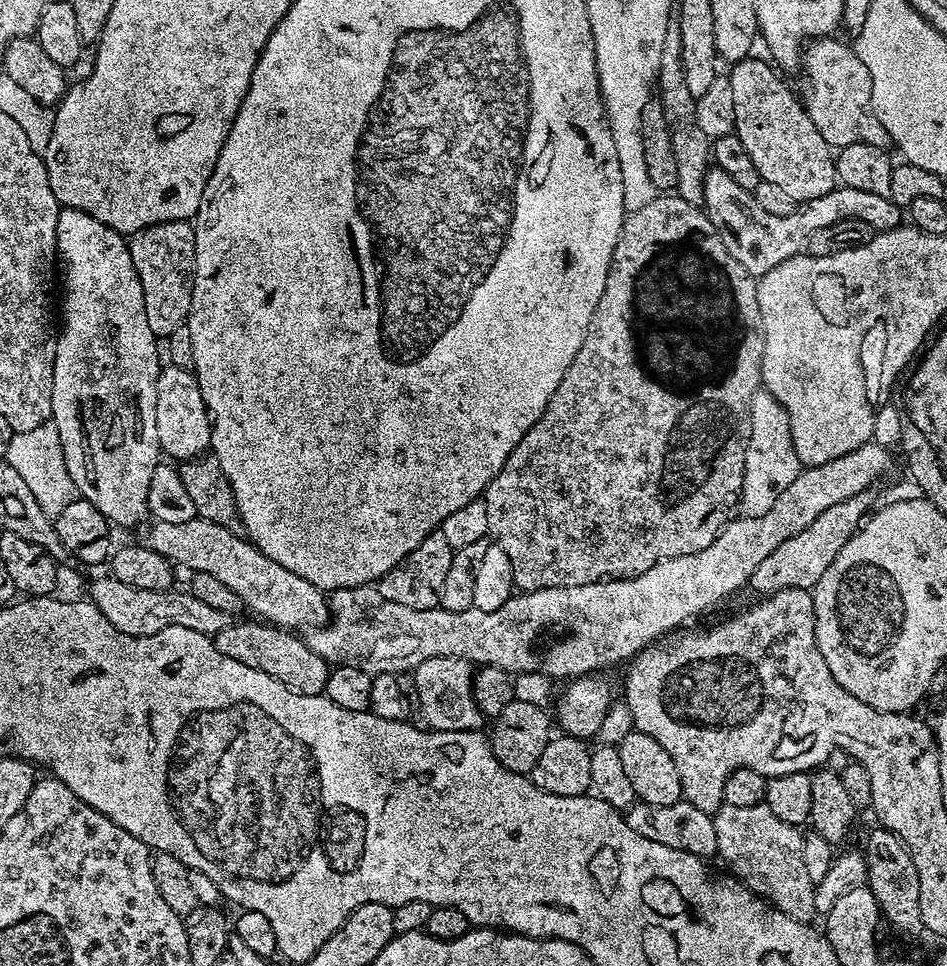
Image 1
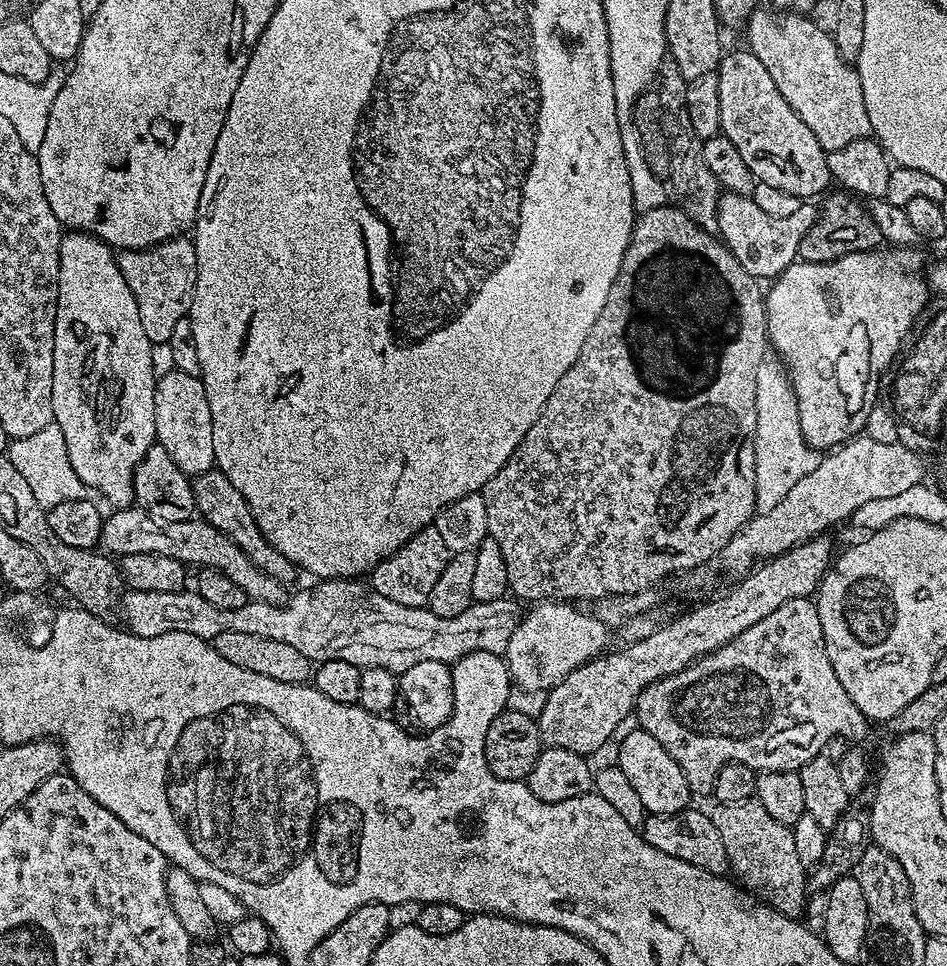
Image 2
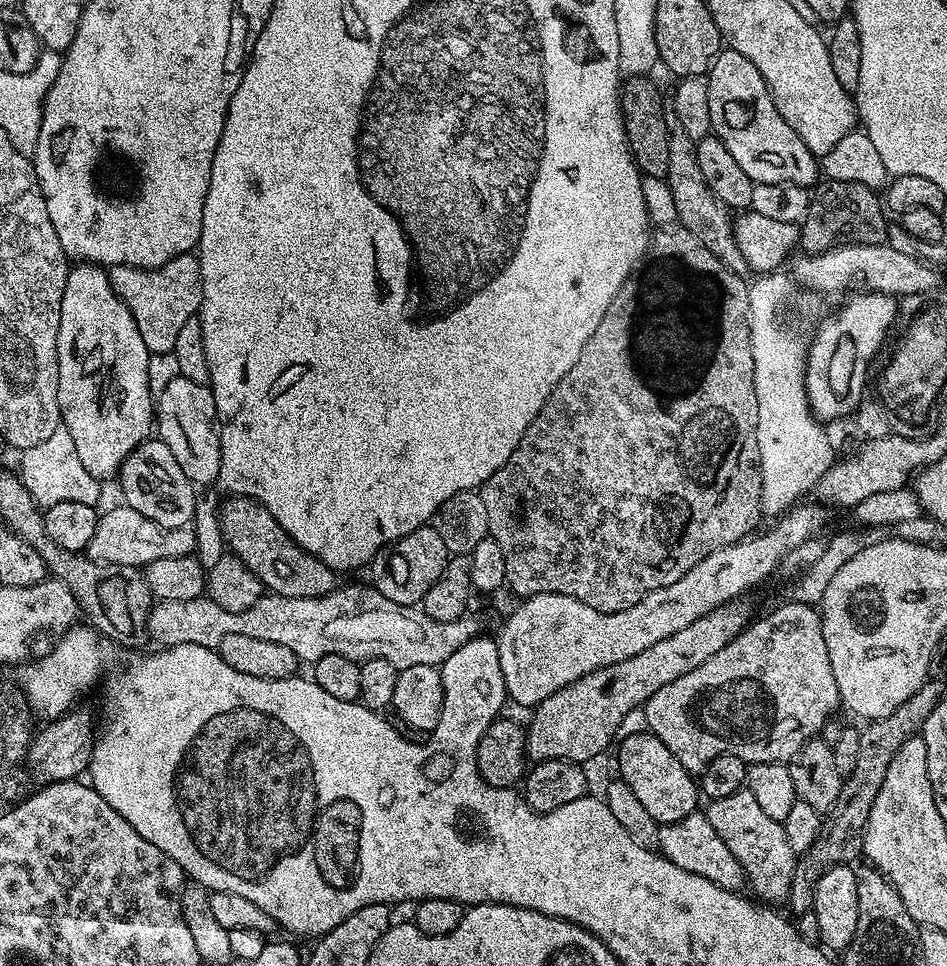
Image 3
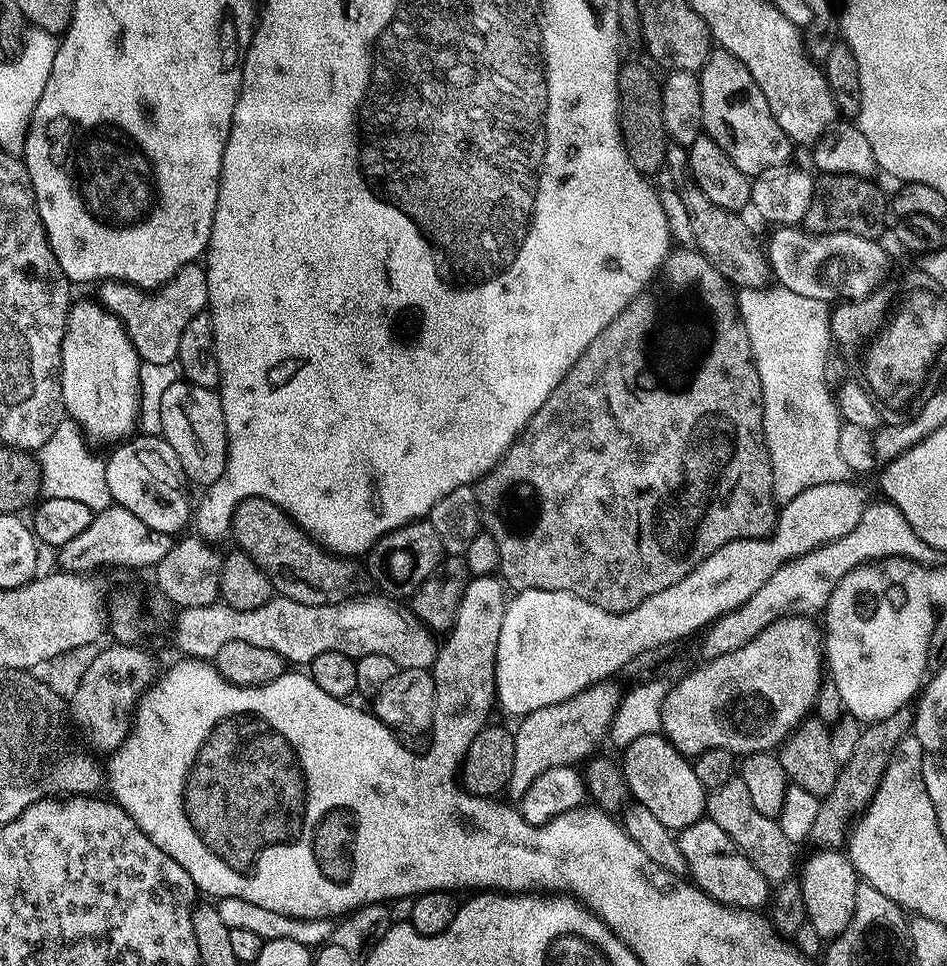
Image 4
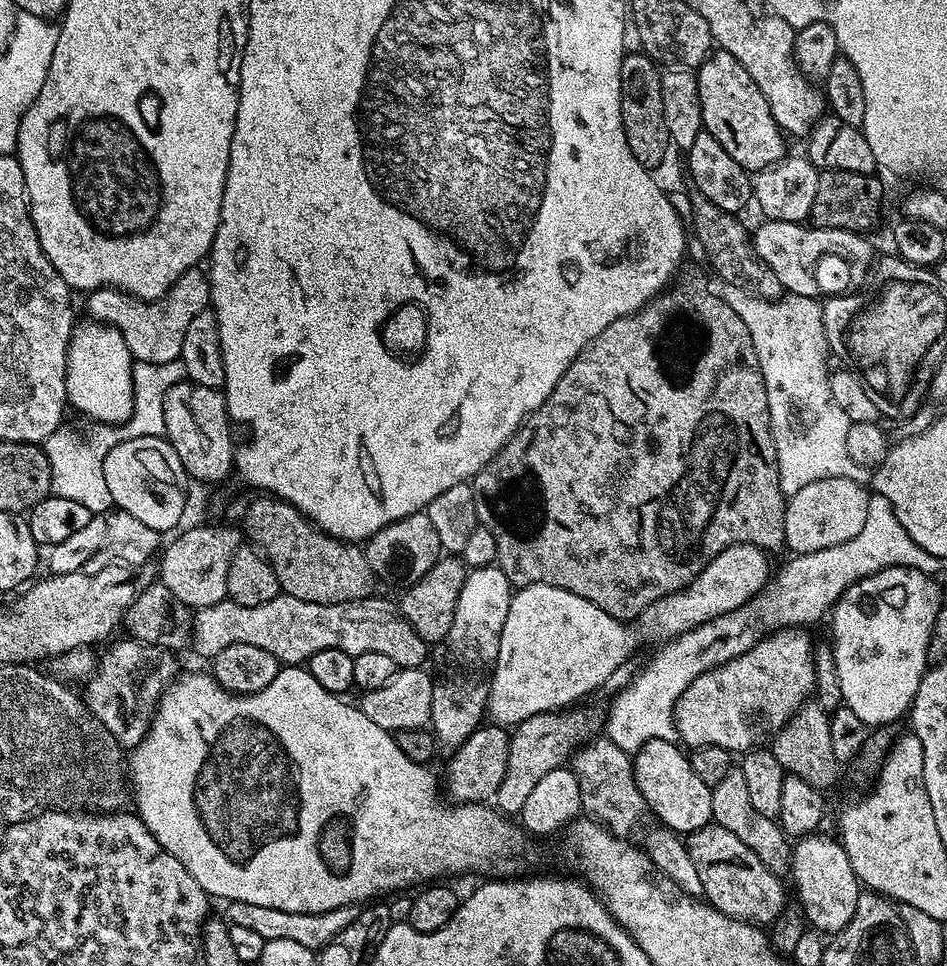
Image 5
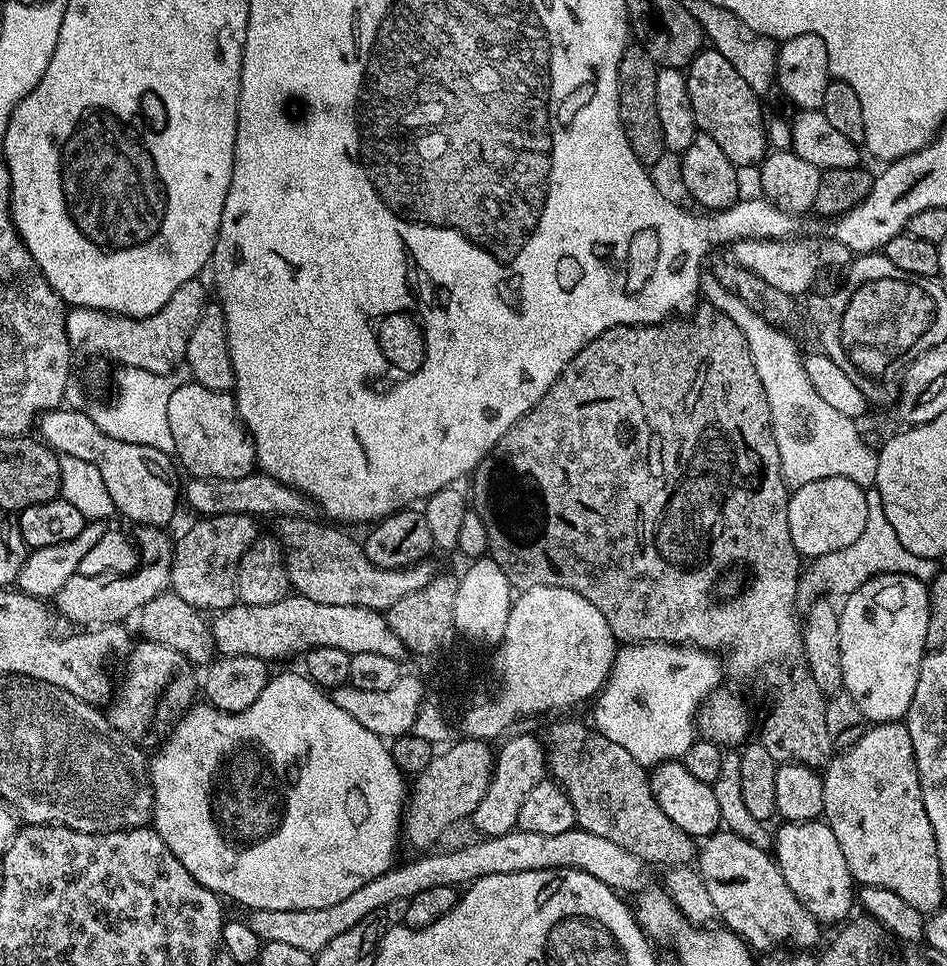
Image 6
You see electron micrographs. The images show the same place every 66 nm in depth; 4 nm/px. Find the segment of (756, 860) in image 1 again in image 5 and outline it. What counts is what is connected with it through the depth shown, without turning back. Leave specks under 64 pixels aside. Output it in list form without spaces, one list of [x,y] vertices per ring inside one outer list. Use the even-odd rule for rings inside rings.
[[[734,766],[730,774],[726,774],[726,778],[722,778],[722,782],[718,782],[718,786],[711,790],[713,821],[730,830],[730,834],[734,834],[741,842],[746,842],[746,846],[754,850],[766,870],[783,877],[792,867],[793,845],[776,820],[766,818],[763,814],[758,814],[758,810],[754,810],[746,791],[746,778],[742,778],[739,767]]]

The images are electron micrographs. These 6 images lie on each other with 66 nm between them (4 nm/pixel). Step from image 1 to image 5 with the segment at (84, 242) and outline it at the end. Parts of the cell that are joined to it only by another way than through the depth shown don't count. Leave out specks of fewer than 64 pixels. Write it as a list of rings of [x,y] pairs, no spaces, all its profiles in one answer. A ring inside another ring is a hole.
[[[91,322],[77,323],[68,343],[66,366],[66,394],[68,404],[76,407],[84,416],[100,424],[123,425],[132,413],[133,359],[122,334],[111,324]]]

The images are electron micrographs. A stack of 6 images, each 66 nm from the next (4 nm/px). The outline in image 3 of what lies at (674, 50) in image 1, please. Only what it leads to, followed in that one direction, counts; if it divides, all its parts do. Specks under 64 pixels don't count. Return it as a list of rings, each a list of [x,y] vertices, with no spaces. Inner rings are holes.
[[[665,111],[664,117],[670,142],[670,170],[666,179],[670,186],[670,194],[674,194],[674,206],[679,223],[683,227],[689,228],[727,268],[741,274],[747,273],[749,271],[748,263],[742,256],[742,250],[738,248],[738,242],[734,238],[733,213],[716,197],[714,190],[710,190],[710,186],[706,186],[706,178],[702,178],[702,170],[698,170],[696,141],[690,138],[690,134],[686,134],[686,130],[678,122],[675,112]]]

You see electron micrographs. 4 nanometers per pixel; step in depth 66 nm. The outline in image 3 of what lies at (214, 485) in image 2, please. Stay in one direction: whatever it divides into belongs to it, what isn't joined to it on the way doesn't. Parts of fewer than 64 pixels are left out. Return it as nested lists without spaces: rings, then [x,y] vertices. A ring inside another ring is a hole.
[[[232,494],[220,508],[220,532],[231,551],[264,583],[269,593],[286,598],[314,598],[333,592],[338,586],[337,573],[302,550],[278,526],[278,522],[257,500]]]

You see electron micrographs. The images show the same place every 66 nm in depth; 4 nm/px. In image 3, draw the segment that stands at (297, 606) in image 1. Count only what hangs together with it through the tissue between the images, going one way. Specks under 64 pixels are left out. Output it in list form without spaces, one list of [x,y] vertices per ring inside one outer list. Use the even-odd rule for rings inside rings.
[[[119,506],[106,511],[100,517],[100,525],[96,527],[94,538],[90,538],[86,553],[94,560],[102,563],[116,563],[118,566],[132,566],[143,569],[145,564],[158,558],[182,558],[193,555],[197,550],[196,536],[191,527],[167,528],[158,526],[158,522],[150,522],[138,510],[127,506]]]

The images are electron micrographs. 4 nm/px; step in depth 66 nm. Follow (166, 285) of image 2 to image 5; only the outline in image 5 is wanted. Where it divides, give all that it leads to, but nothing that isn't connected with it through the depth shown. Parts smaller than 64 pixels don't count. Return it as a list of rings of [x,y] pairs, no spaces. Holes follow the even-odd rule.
[[[199,267],[186,270],[186,274],[182,274],[178,282],[174,282],[174,286],[156,300],[138,300],[114,288],[95,289],[87,300],[88,308],[96,315],[93,317],[97,321],[111,324],[120,331],[133,361],[161,364],[179,360],[186,329],[191,320],[206,311],[210,304],[208,273]]]

